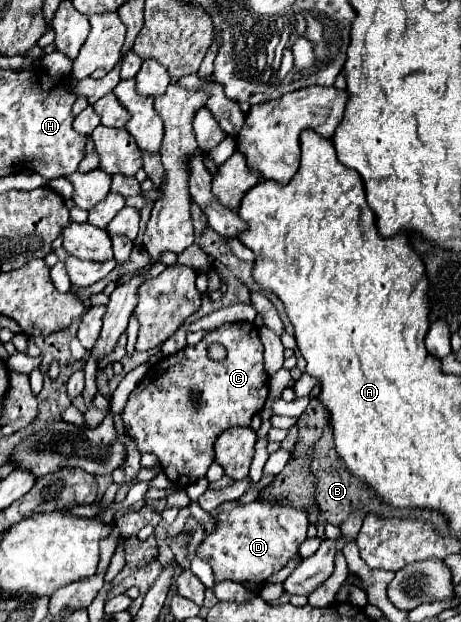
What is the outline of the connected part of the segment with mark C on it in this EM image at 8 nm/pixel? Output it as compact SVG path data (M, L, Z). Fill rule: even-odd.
M226 323L214 333L206 335L198 345L184 347L182 351L170 357L162 357L152 365L152 369L146 373L140 385L130 393L128 403L120 413L126 435L130 435L136 441L140 453L158 455L166 477L178 487L188 487L190 483L202 479L214 461L214 441L218 439L218 435L230 427L250 427L252 417L260 413L266 403L268 375L264 371L262 353L264 347L258 337L256 325ZM212 343L220 343L226 347L224 361L218 363L208 357L208 347Z

